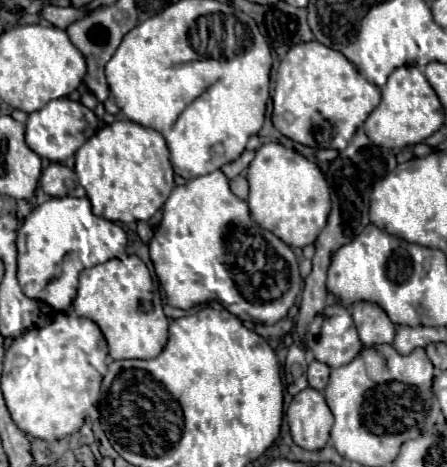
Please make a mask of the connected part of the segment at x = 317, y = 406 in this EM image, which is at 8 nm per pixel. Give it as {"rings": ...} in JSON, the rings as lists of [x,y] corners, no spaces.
{"rings":[[[314,388],[298,392],[286,410],[292,440],[304,450],[320,450],[326,446],[334,416],[322,396]]]}

